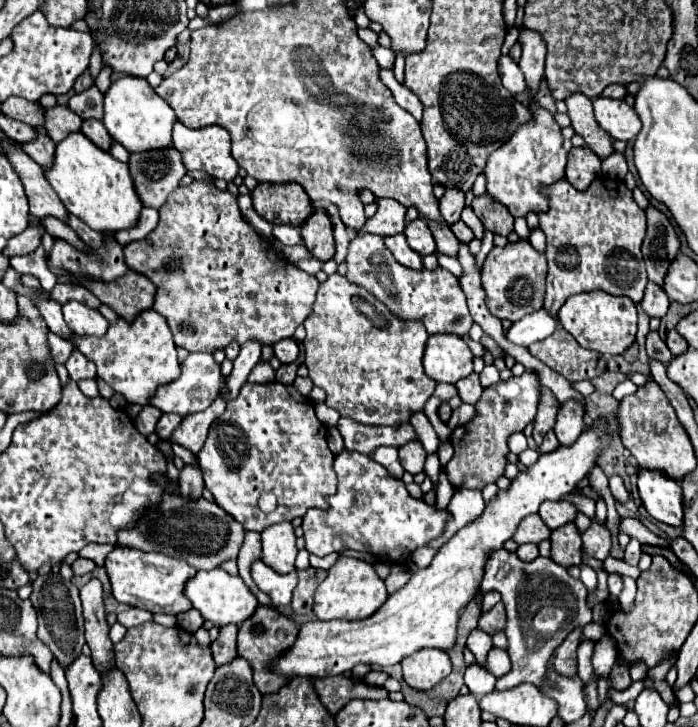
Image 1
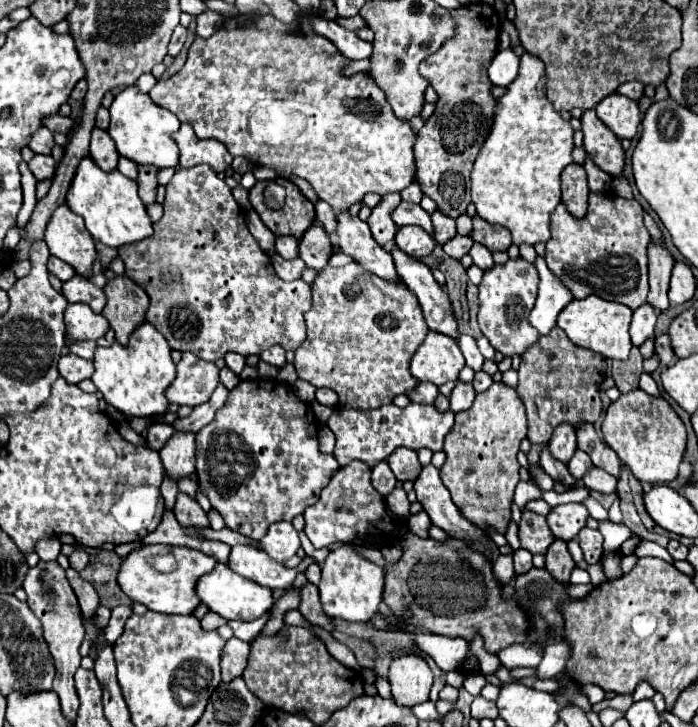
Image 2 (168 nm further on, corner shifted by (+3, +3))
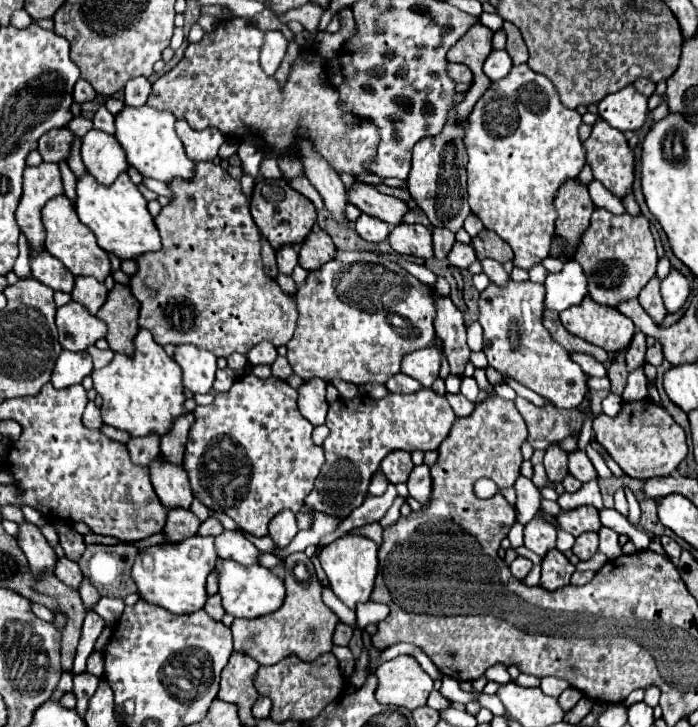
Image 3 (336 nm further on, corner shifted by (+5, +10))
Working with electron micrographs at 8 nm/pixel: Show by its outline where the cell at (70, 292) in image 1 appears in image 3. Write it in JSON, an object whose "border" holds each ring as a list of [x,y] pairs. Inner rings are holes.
{"border":[[[76,278],[74,290],[72,290],[72,300],[82,304],[92,316],[102,308],[102,304],[106,302],[108,290],[102,282],[94,280],[94,278]]]}

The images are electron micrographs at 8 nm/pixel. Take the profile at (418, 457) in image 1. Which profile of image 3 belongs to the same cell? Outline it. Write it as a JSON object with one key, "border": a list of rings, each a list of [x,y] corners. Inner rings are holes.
{"border":[[[392,452],[380,464],[380,470],[384,472],[384,476],[388,478],[390,484],[406,482],[412,468],[414,468],[414,464],[412,464],[408,452]]]}

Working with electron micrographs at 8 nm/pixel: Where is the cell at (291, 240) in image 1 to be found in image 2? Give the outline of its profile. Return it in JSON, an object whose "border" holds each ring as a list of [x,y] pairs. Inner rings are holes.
{"border":[[[278,237],[276,239],[276,251],[284,259],[294,259],[298,257],[298,239],[296,237]]]}

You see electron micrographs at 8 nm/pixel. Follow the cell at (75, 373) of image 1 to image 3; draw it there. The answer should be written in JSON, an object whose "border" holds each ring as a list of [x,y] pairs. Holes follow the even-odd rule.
{"border":[[[62,350],[62,354],[56,360],[50,382],[54,384],[54,388],[60,390],[80,384],[86,376],[90,376],[90,372],[92,372],[92,358],[88,352]]]}

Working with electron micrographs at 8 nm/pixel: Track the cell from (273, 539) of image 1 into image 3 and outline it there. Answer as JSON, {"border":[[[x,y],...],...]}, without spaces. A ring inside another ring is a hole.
{"border":[[[282,510],[278,516],[272,518],[270,536],[278,548],[286,548],[296,534],[298,526],[296,526],[296,514],[292,510]]]}

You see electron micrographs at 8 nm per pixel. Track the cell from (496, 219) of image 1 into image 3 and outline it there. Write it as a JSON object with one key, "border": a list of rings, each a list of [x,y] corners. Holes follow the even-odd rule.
{"border":[[[482,230],[476,238],[472,238],[472,248],[474,248],[478,260],[492,258],[500,264],[512,260],[510,246],[504,240],[500,240],[500,236],[494,236],[494,232],[490,232],[490,230]]]}

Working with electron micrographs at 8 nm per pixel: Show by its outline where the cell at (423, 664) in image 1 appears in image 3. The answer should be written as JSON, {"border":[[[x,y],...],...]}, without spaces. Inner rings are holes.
{"border":[[[398,656],[382,664],[374,674],[378,678],[376,700],[380,704],[394,704],[414,710],[426,704],[434,688],[432,678],[412,656]]]}

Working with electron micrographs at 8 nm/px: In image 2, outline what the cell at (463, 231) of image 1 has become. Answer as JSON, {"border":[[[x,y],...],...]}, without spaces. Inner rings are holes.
{"border":[[[454,235],[450,241],[444,243],[444,251],[454,259],[462,259],[462,255],[470,251],[470,247],[472,247],[470,235]]]}

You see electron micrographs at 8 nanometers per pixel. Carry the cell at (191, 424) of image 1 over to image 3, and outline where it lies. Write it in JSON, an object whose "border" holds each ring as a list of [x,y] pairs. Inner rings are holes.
{"border":[[[156,458],[150,464],[150,478],[162,506],[184,510],[190,508],[194,496],[190,492],[190,482],[186,480],[186,472],[182,466]]]}

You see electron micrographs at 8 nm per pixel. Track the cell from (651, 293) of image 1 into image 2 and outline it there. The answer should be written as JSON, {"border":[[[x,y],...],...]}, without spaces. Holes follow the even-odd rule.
{"border":[[[644,303],[632,315],[632,327],[630,327],[632,343],[640,347],[654,333],[654,325],[656,325],[656,309],[650,303]]]}

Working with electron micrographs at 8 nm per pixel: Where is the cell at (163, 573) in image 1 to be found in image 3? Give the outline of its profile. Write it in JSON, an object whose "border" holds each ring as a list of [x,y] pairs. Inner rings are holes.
{"border":[[[192,536],[190,540],[184,540],[182,544],[158,544],[148,548],[150,554],[150,568],[144,566],[142,554],[134,562],[132,578],[138,586],[138,594],[156,604],[162,606],[174,614],[190,614],[200,610],[206,604],[206,578],[216,566],[216,548],[214,538],[204,536]]]}

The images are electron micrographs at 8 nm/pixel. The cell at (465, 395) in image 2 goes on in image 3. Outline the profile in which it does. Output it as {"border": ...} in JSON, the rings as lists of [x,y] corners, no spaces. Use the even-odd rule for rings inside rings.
{"border":[[[446,394],[446,398],[450,400],[450,406],[458,418],[466,418],[472,414],[474,404],[468,398],[464,398],[462,394]]]}

